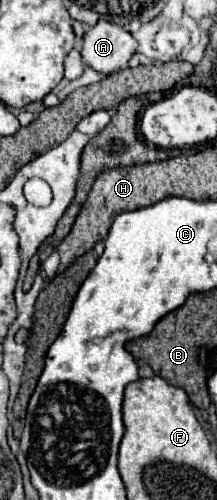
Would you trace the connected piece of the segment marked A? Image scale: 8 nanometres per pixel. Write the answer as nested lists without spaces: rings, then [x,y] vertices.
[[[99,20],[83,36],[83,62],[97,72],[111,74],[127,68],[129,58],[137,50],[133,34],[123,30],[119,24]]]

